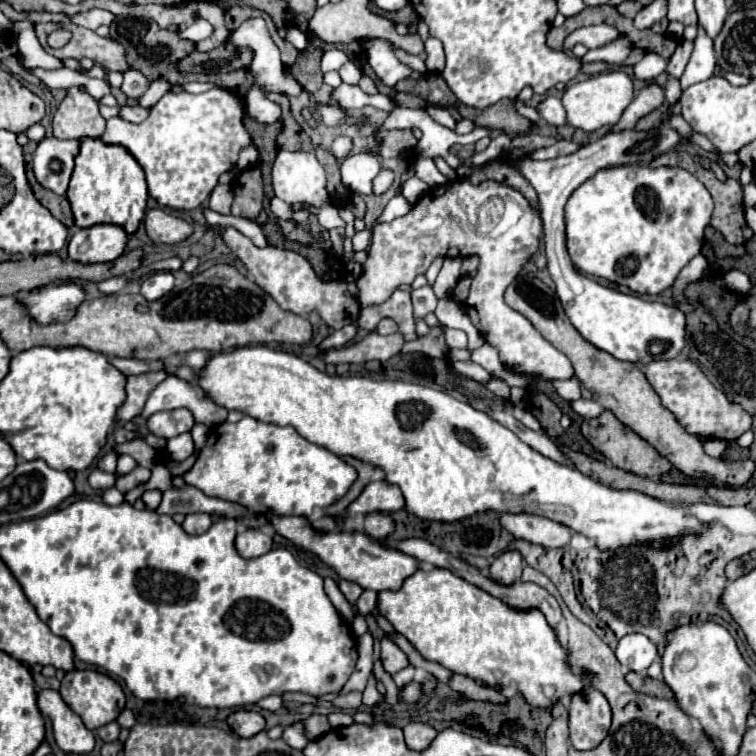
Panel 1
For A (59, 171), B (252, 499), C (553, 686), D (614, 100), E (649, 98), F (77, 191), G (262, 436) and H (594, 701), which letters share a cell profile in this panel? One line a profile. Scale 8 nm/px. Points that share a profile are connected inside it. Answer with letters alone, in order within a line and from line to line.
A
B G
C
D
E
F
H

